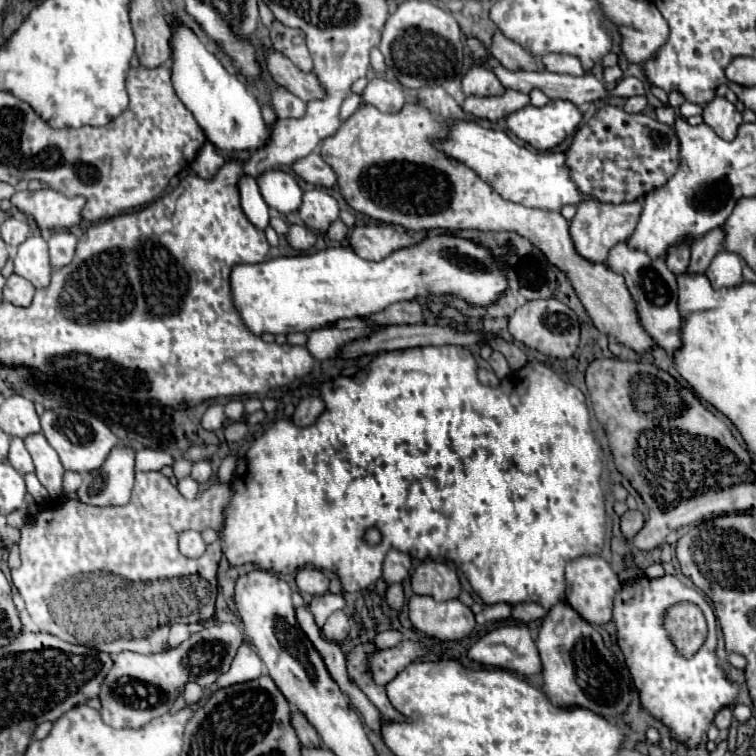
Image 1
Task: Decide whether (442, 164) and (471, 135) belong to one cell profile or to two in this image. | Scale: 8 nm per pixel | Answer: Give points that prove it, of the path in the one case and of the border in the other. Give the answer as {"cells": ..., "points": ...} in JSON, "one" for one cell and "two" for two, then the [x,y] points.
{"cells":"two","points":[[449,125],[449,136],[445,140],[436,142],[435,145],[442,149],[449,157],[470,167],[481,179],[487,181],[495,189]]}

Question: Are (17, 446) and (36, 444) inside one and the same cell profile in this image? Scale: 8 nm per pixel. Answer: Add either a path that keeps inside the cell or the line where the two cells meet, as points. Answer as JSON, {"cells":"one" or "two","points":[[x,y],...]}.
{"cells":"two","points":[[24,440],[25,445],[27,446],[27,451],[31,454],[35,466],[34,473]]}

